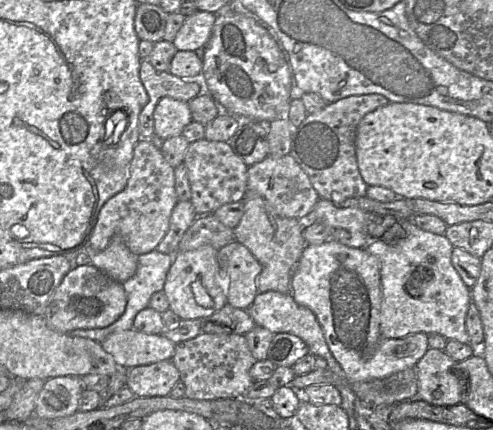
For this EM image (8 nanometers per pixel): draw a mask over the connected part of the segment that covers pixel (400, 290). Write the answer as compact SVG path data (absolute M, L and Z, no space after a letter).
M411 219L397 220L406 233L404 239L395 244L377 240L365 247L380 262L382 303L379 334L383 339L393 339L419 332L436 333L444 336L447 340L469 343L465 320L471 303L471 289L465 285L452 265L451 256L454 246L444 234L434 234L421 230Z

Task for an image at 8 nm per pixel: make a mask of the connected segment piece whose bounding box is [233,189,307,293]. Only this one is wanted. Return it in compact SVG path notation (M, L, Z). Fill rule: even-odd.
M248 189L242 202L244 214L239 224L233 229L234 241L246 246L262 267L257 279L258 292L291 293L291 278L307 245L303 237L307 221L277 215L264 198L249 192Z

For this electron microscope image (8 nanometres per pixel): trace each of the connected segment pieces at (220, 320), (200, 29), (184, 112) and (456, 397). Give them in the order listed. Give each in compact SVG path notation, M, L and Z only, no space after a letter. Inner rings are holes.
M225 305L212 316L201 319L202 332L212 334L246 335L256 323L247 310Z
M200 10L186 16L172 43L177 50L195 51L205 47L210 39L215 20L214 13Z
M163 97L154 110L154 134L162 140L181 135L191 121L192 114L187 102Z
M429 348L414 367L418 380L417 398L436 406L464 403L465 377L456 364L443 350Z

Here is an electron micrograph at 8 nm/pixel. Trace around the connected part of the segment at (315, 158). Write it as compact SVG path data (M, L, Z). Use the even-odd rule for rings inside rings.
M376 93L349 96L308 114L295 129L290 154L308 175L320 199L336 202L366 196L368 185L359 172L356 158L357 128L366 114L388 103L385 96Z

